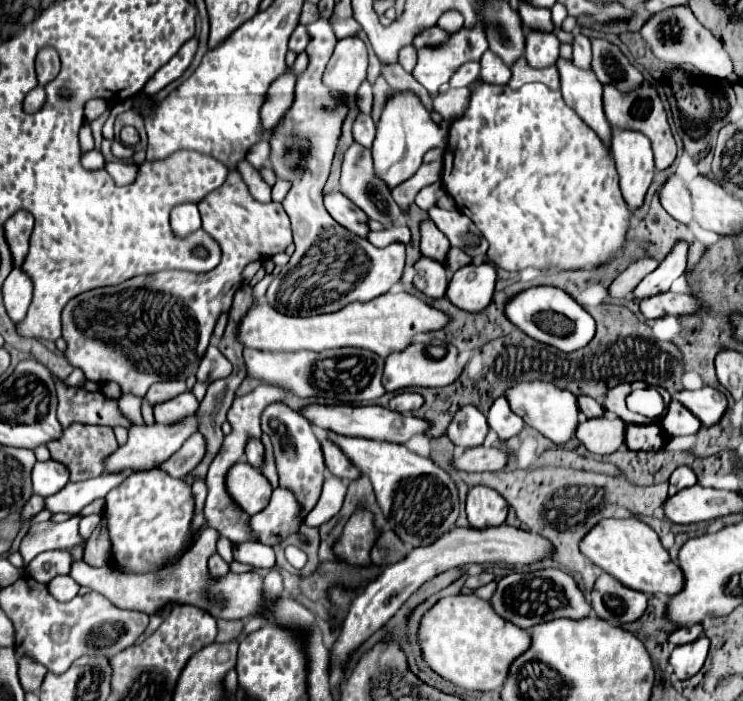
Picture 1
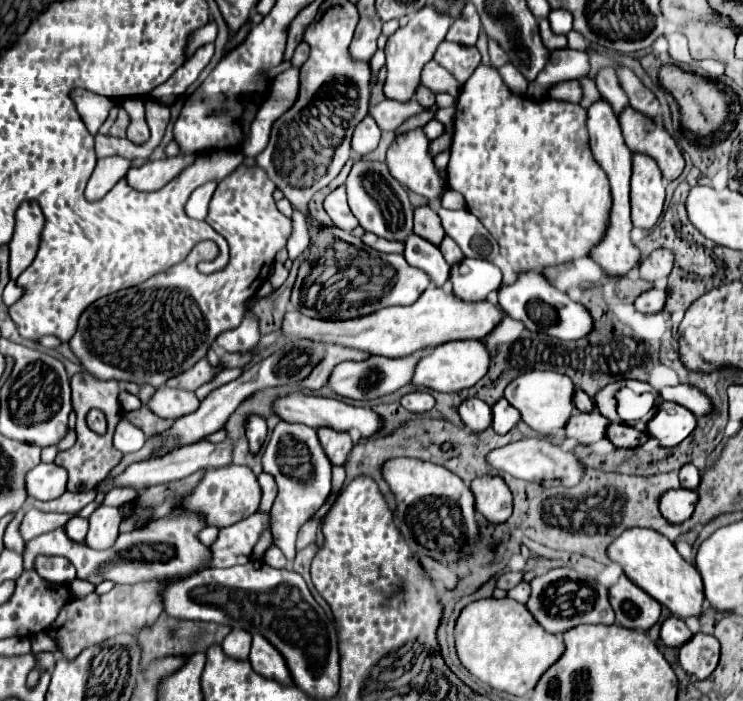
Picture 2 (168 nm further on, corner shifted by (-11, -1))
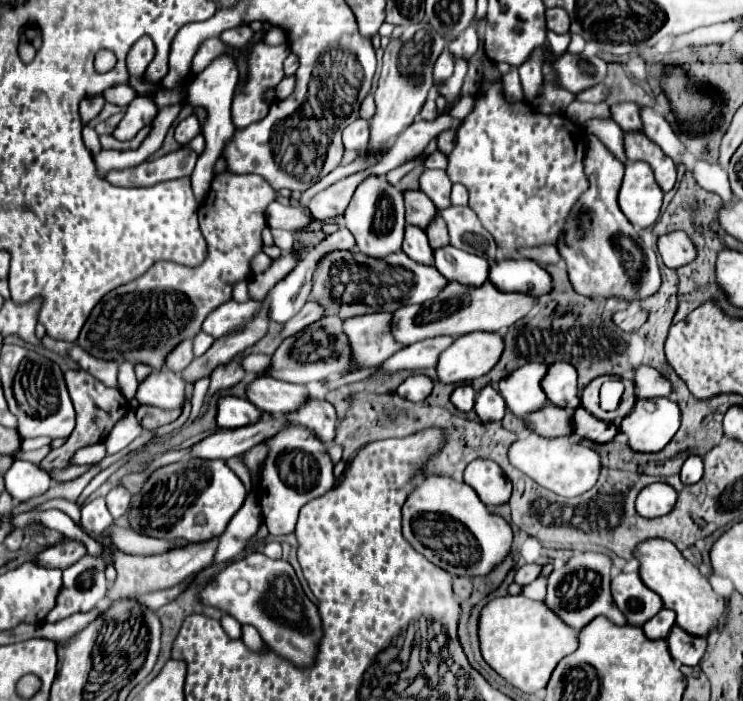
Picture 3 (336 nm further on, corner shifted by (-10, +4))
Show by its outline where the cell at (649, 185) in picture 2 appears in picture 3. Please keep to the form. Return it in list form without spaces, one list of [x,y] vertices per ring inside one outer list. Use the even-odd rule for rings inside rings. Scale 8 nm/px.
[[[636,161],[626,165],[624,181],[618,191],[618,205],[636,229],[646,229],[658,221],[662,195],[646,163]]]

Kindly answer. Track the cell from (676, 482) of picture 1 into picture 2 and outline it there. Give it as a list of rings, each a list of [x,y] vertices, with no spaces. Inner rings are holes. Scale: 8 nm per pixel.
[[[685,464],[679,472],[679,478],[681,478],[681,488],[689,488],[689,490],[695,490],[701,482],[701,474],[693,464]]]

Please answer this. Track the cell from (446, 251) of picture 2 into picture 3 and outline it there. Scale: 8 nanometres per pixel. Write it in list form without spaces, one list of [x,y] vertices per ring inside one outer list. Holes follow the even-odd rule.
[[[436,215],[430,221],[430,227],[426,227],[426,235],[430,239],[430,247],[432,249],[448,245],[448,229],[446,229],[446,223],[444,223],[444,219],[440,215]]]

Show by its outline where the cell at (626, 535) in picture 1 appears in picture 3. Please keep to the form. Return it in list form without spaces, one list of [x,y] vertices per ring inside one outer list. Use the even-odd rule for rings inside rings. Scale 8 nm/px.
[[[648,539],[636,547],[636,559],[640,561],[640,579],[646,587],[656,591],[666,609],[676,611],[676,625],[694,637],[708,637],[716,627],[724,625],[726,601],[718,597],[710,581],[688,563],[682,553],[666,539]]]

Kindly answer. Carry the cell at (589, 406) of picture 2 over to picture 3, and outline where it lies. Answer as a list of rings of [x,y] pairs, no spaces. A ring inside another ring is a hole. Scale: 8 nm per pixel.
[[[570,363],[548,365],[548,375],[542,379],[542,391],[556,407],[574,409],[580,405],[580,395],[576,389],[576,371]]]

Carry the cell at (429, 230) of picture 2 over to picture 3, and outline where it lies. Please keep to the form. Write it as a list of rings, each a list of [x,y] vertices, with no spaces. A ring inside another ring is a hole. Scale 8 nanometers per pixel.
[[[404,191],[404,207],[406,207],[406,223],[426,229],[428,223],[436,215],[436,205],[422,191]]]

